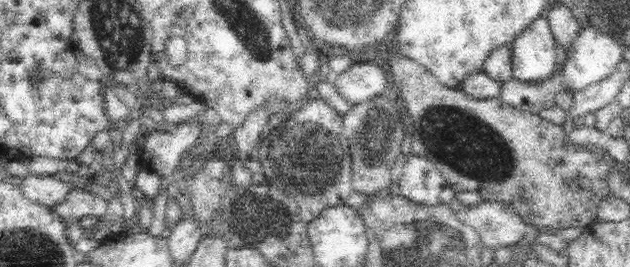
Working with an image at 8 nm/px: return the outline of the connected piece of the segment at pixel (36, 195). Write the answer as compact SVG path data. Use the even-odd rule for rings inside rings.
M36 174L24 178L20 186L28 199L51 209L63 204L74 189L69 182L55 179L52 176L37 176Z

